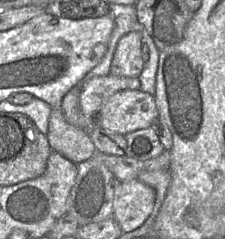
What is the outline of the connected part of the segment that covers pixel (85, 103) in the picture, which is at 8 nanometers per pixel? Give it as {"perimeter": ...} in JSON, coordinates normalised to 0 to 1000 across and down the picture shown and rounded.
{"perimeter":[[[502,310],[404,326],[382,343],[360,343],[351,435],[364,473],[409,506],[484,414],[524,381],[560,372],[622,372],[613,322],[538,322]]]}

